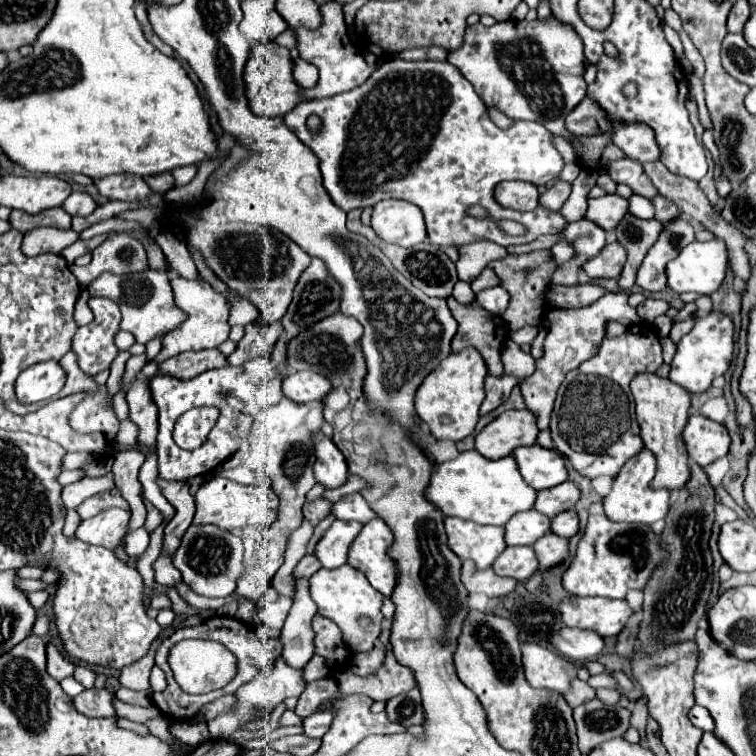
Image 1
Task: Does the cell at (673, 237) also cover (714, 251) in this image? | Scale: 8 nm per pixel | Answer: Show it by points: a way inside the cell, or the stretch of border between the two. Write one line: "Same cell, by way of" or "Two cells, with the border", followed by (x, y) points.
Two cells, with the border (667, 286), (667, 276), (665, 273), (667, 263), (675, 259), (683, 247), (689, 246), (696, 240)

